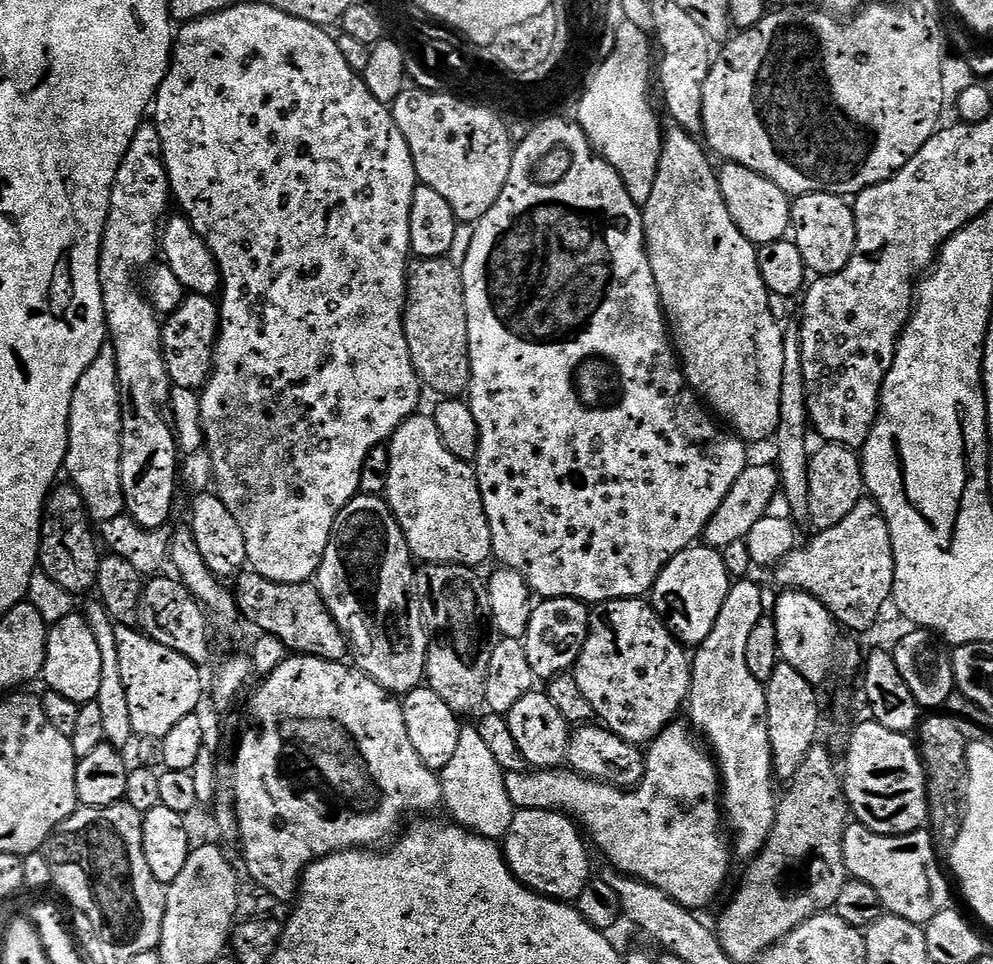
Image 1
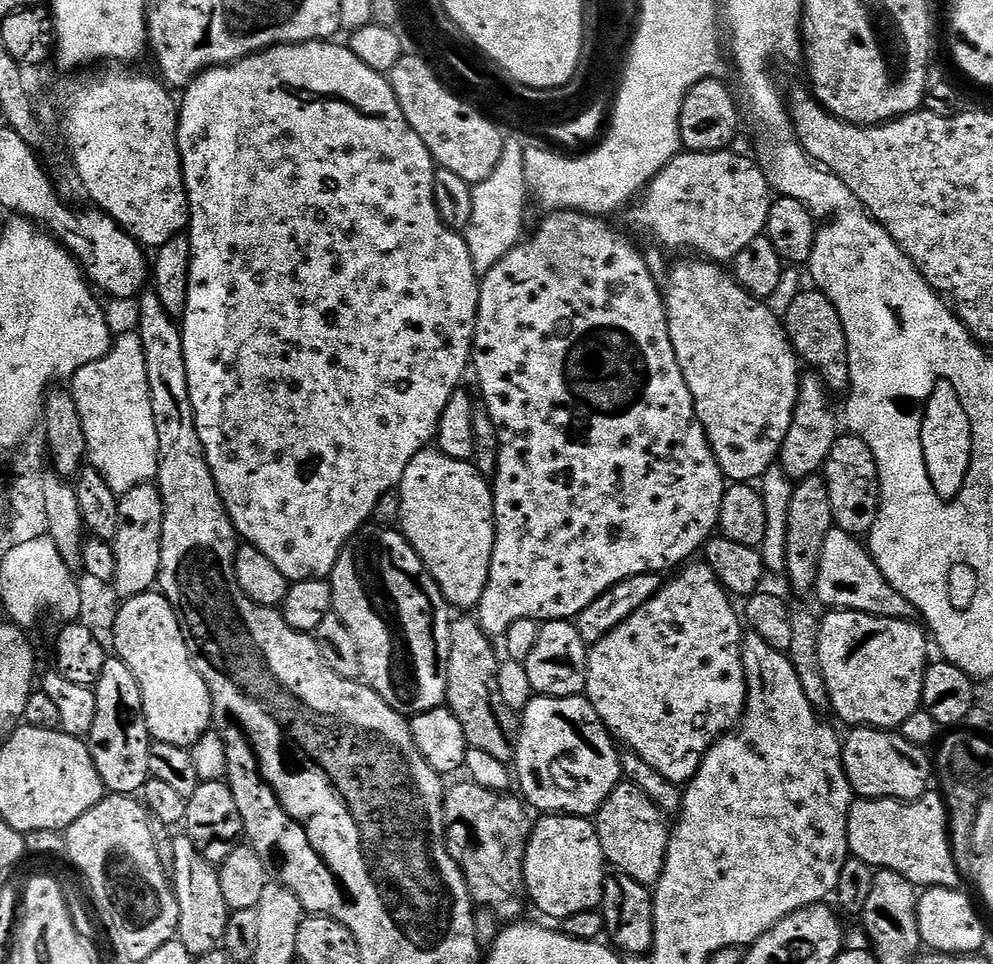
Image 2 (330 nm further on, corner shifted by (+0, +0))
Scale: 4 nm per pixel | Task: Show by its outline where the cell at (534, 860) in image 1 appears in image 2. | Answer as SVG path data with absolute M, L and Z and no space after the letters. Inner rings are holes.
M544 814L539 819L532 825L524 859L524 890L531 907L533 904L542 915L556 920L552 922L562 922L582 910L599 909L606 861L595 823L563 814Z

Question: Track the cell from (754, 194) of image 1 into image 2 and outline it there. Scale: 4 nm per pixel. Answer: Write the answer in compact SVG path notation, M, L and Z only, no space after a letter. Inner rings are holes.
M725 150L723 152L689 152L681 151L675 158L662 169L659 174L648 183L642 195L627 209L628 216L644 232L652 232L652 236L664 248L693 248L697 257L713 262L731 262L738 254L742 254L745 246L750 246L754 238L765 235L764 227L768 221L768 211L772 205L773 197L770 195L770 185L764 176L764 170L755 159L747 160L744 156L739 156L736 150Z

